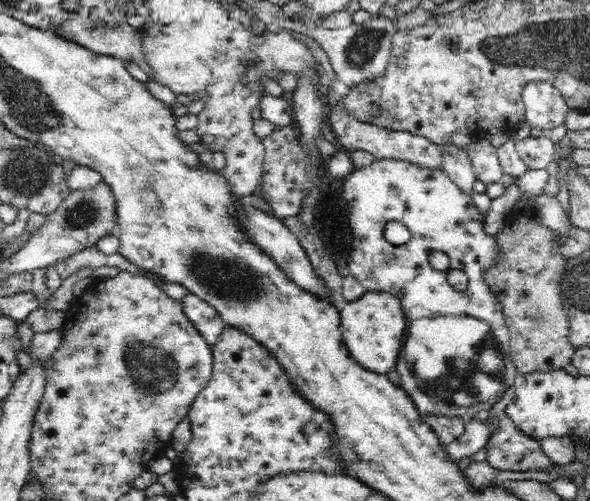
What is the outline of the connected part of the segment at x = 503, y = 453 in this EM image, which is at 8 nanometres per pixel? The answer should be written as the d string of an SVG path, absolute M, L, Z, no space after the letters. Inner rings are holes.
M514 384L509 386L505 394L495 403L489 410L492 418L497 418L498 429L495 429L494 435L487 443L486 449L488 450L488 463L496 468L498 471L511 470L511 472L527 472L528 470L549 471L551 468L557 466L553 459L544 451L540 439L534 439L515 427L511 417L506 414L506 406L513 400L515 396Z

